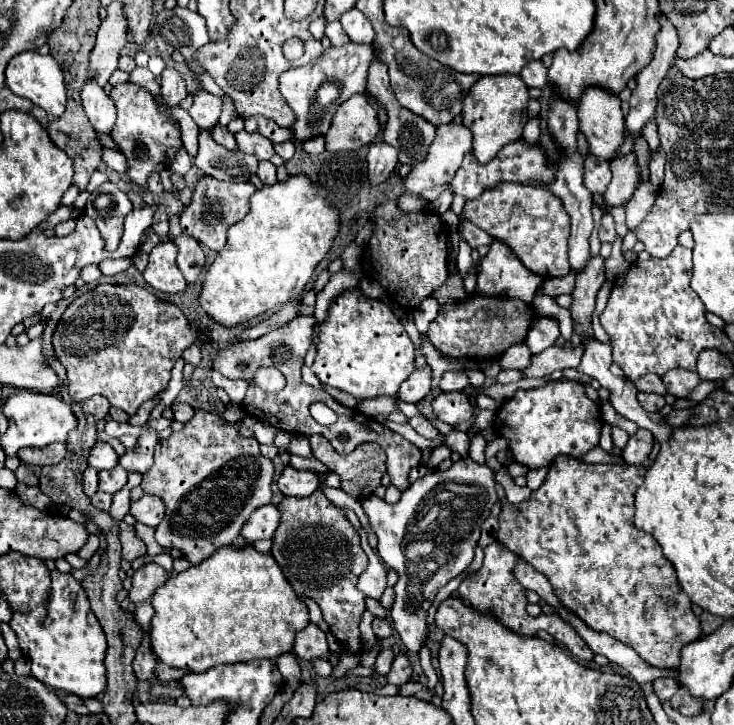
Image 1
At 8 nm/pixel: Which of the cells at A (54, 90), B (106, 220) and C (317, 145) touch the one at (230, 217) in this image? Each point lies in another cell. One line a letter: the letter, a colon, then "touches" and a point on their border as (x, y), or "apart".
A: apart
B: apart
C: apart

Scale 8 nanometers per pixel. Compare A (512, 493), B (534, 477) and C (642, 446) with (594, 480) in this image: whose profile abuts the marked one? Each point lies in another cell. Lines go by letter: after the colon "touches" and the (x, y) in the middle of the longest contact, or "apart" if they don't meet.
A: touches (522, 501)
B: touches (543, 480)
C: touches (636, 464)

